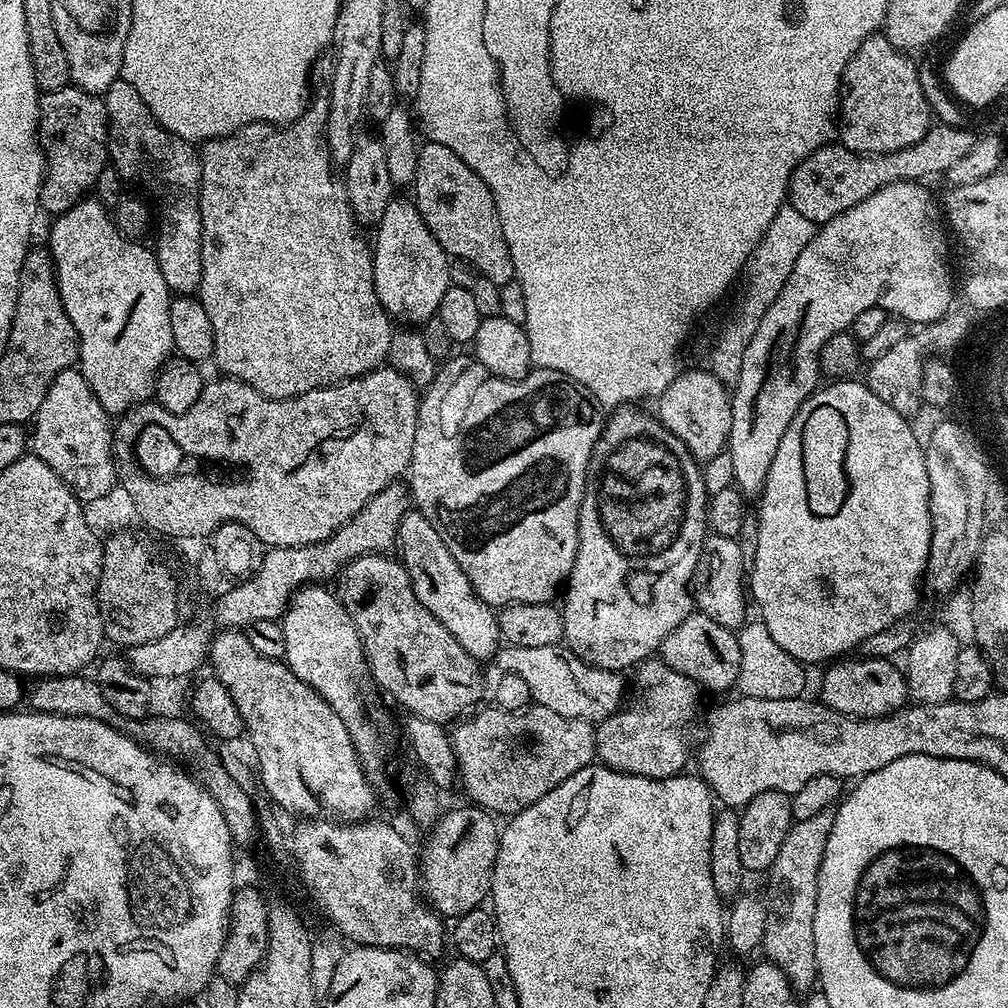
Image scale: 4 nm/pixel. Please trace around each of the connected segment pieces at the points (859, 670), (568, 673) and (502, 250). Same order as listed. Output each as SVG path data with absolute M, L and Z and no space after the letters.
M844 658L833 663L824 676L824 685L820 692L823 703L847 716L858 716L861 720L873 720L879 716L888 716L909 703L909 684L905 673L895 668L888 658Z
M504 646L497 651L494 664L500 667L501 673L513 672L524 679L539 707L549 708L563 716L599 722L619 712L625 703L624 680L619 671L588 664L578 659L567 646Z
M431 142L425 145L425 148L423 145L418 151L414 203L416 209L420 211L420 217L426 222L430 234L438 238L438 242L449 257L456 259L457 256L458 259L465 260L465 265L471 266L481 277L491 282L499 285L509 284L516 279L516 271L514 262L510 258L510 246L506 246L506 234L502 234L502 222L494 206L494 194L486 186L486 182L482 182L482 178L478 178L478 174L474 174L474 170L470 170L470 166L466 166L466 162L458 158L458 154L454 154L454 150Z

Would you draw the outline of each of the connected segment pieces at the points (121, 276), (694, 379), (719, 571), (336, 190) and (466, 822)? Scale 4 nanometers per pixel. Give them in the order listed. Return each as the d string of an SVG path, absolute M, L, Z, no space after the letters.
M97 198L82 199L74 206L70 206L70 210L59 213L53 220L56 221L53 222L52 229L48 232L46 247L52 254L52 267L56 270L56 285L60 291L62 304L76 331L79 371L83 372L84 377L87 378L89 386L94 390L94 394L105 412L109 414L129 412L136 405L153 399L156 391L156 375L160 373L160 369L164 366L164 361L169 359L170 353L173 351L172 335L170 334L170 306L172 305L173 297L170 295L166 279L163 278L163 274L159 269L156 253L153 252L151 247L146 246L146 248L143 248L140 242L125 236L120 231L119 226L116 225L113 213Z
M681 371L660 395L658 404L658 416L664 427L688 447L696 461L712 460L723 448L725 451L732 435L732 397L712 371Z
M705 535L704 545L698 554L698 562L694 566L690 591L698 611L718 622L718 626L736 630L745 623L746 571L743 568L739 542L736 538Z
M324 98L313 99L291 124L248 124L233 135L219 136L216 140L205 139L204 149L201 147L198 152L201 166L201 272L198 275L198 299L206 314L210 314L210 326L214 330L216 343L214 361L224 371L221 373L225 377L241 380L272 400L288 400L315 388L328 388L344 380L353 380L356 376L365 376L388 360L392 341L393 321L378 302L378 294L374 290L372 248L360 233L363 231L356 223L356 215L352 213L343 179L337 173L336 176L332 173L333 157L328 150L327 131L328 101Z
M452 808L431 825L428 841L418 852L418 887L441 917L455 918L481 907L492 890L492 871L500 845L501 829L485 809Z

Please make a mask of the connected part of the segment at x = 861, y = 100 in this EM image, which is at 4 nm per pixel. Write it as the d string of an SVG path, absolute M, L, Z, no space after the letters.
M873 34L850 58L840 79L838 140L852 152L897 152L918 142L932 127L934 117L920 85L920 72L908 56L911 55L892 45L883 34Z

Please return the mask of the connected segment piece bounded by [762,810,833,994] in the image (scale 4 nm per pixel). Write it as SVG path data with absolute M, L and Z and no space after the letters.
M827 810L805 821L795 821L786 834L786 842L782 842L782 850L778 850L778 856L766 873L768 918L762 952L788 975L788 983L800 994L811 993L818 980L814 954L814 906L818 870L822 866L832 817L833 813Z

